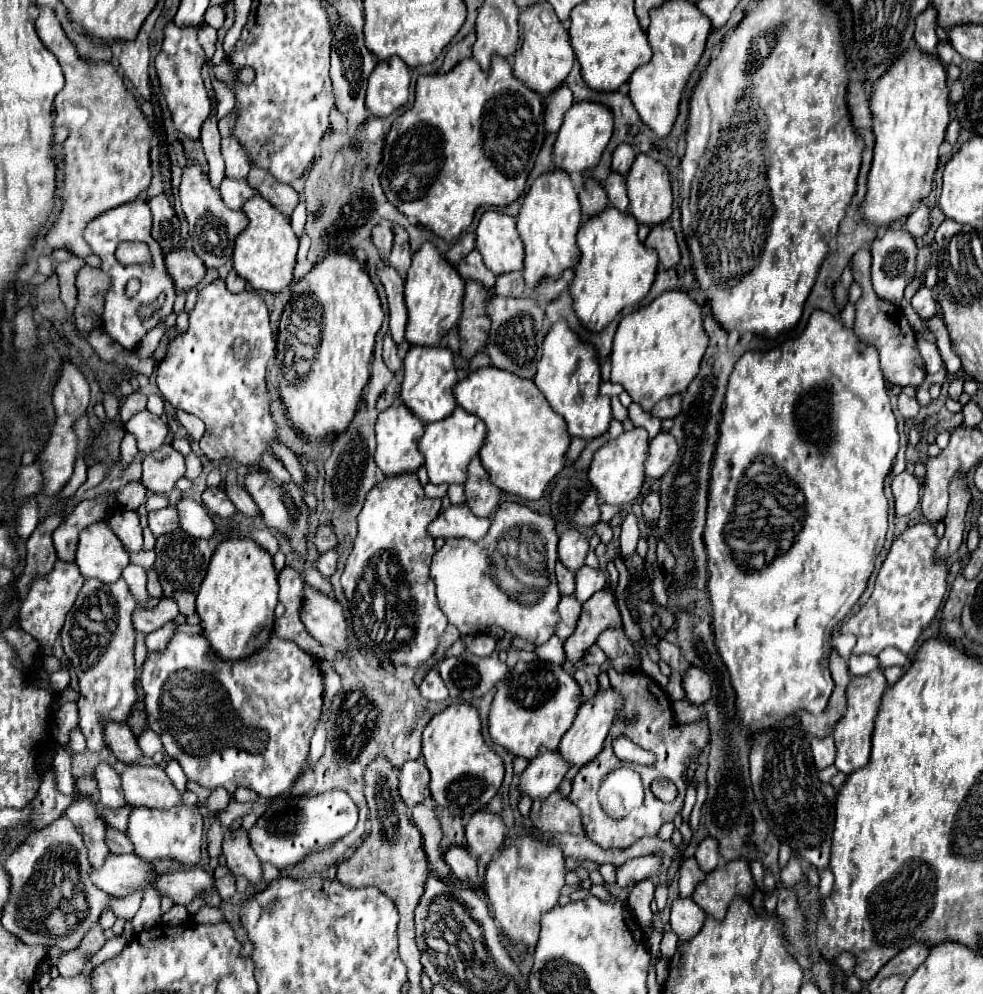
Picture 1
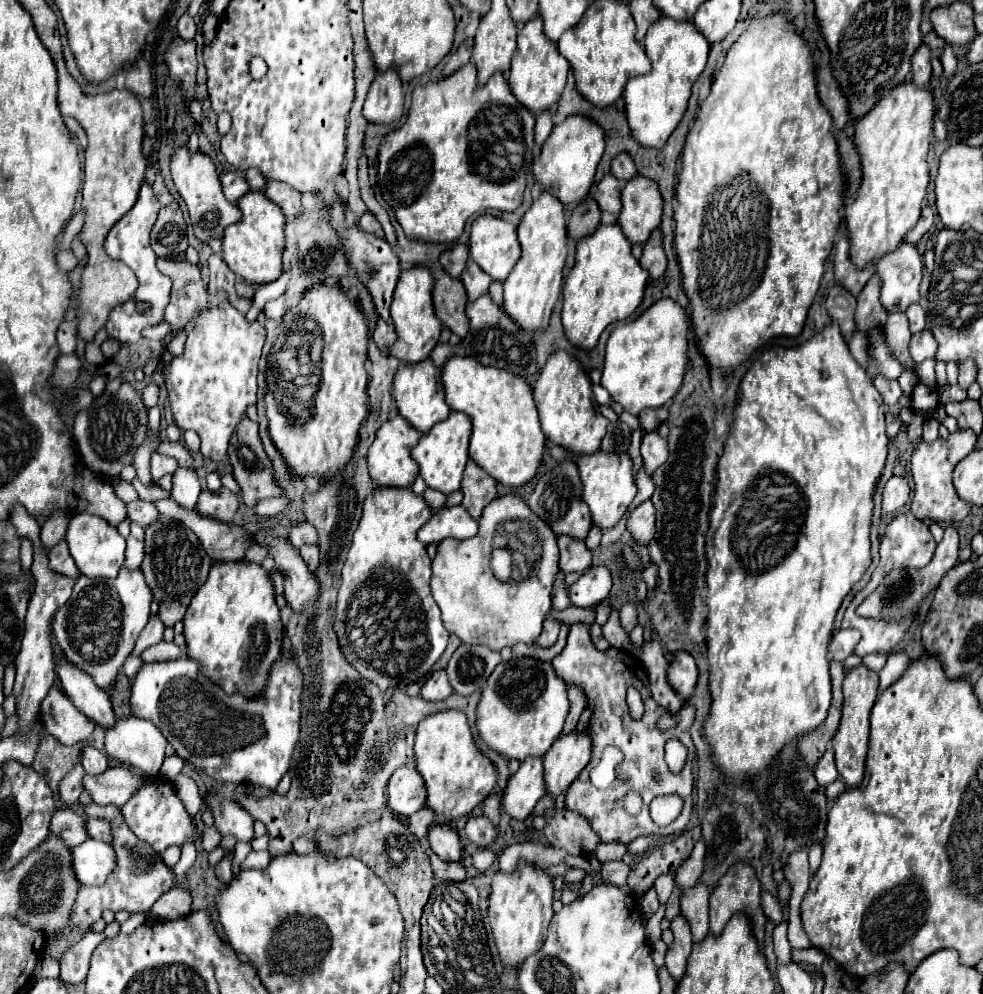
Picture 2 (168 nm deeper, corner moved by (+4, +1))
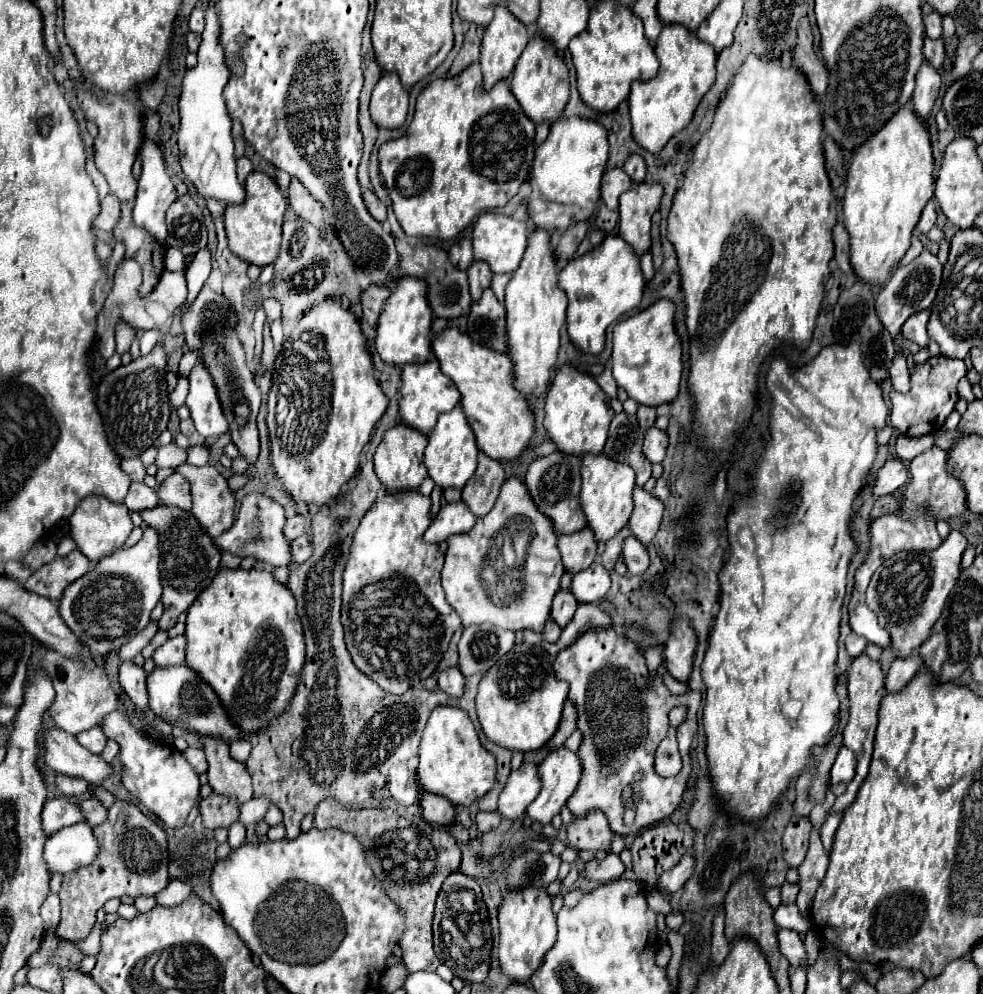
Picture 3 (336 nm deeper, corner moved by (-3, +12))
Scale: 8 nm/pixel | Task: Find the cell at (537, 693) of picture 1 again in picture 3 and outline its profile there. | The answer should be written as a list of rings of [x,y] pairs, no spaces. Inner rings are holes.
[[[515,644],[479,682],[477,714],[485,736],[507,750],[537,750],[555,734],[569,684],[555,678],[553,658],[531,644]]]

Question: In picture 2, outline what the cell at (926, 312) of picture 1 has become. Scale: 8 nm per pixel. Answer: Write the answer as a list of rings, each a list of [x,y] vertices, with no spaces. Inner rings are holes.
[[[912,303],[912,307],[908,307],[906,317],[910,321],[910,331],[912,333],[920,333],[926,327],[926,311],[922,309],[920,303]]]

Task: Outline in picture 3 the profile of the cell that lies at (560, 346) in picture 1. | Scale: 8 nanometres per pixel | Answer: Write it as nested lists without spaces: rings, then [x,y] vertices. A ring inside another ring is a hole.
[[[569,364],[561,366],[545,398],[545,430],[549,438],[555,442],[557,450],[573,456],[585,456],[587,452],[599,454],[605,446],[613,416],[615,412],[609,406],[609,398],[599,388],[595,378],[575,370]]]

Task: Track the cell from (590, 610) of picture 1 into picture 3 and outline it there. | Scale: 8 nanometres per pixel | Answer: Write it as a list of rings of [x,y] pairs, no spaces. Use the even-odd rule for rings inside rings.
[[[603,628],[589,629],[583,636],[579,636],[579,640],[575,640],[575,644],[571,644],[569,648],[565,648],[563,652],[557,654],[557,658],[553,662],[553,670],[555,670],[555,676],[559,680],[569,682],[569,686],[571,686],[569,688],[569,700],[577,708],[577,728],[583,734],[583,742],[577,750],[577,756],[583,762],[583,774],[581,774],[581,780],[579,780],[575,792],[567,800],[567,808],[571,810],[571,814],[575,818],[583,818],[591,810],[601,810],[607,816],[611,830],[615,834],[621,834],[621,836],[637,834],[641,828],[669,818],[677,810],[677,806],[681,804],[683,792],[687,788],[687,778],[691,772],[689,748],[691,748],[691,740],[697,732],[697,710],[701,704],[701,694],[689,690],[683,696],[673,696],[665,688],[665,684],[659,676],[653,676],[653,682],[649,686],[647,684],[649,670],[645,666],[643,652],[631,640],[617,634],[613,628],[607,630]],[[675,706],[687,706],[687,718],[677,728],[677,742],[679,742],[679,754],[683,760],[683,768],[677,776],[663,778],[655,772],[653,762],[655,762],[657,746],[669,730],[669,710]],[[639,770],[645,772],[645,778],[641,782],[633,782],[633,776]],[[635,790],[641,794],[639,802],[633,800]],[[627,810],[635,812],[635,820],[631,820],[631,822],[625,820]]]

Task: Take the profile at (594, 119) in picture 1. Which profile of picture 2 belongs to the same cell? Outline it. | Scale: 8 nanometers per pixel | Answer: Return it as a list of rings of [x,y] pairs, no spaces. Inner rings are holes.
[[[570,115],[562,121],[562,125],[556,125],[542,145],[542,153],[538,163],[534,163],[534,177],[544,187],[544,191],[550,191],[554,197],[558,197],[564,205],[580,203],[594,181],[596,167],[600,163],[600,157],[604,153],[604,129],[592,121],[584,119],[584,115]]]

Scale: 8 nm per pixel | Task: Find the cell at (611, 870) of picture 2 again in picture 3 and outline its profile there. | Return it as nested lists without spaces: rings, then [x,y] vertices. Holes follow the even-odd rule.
[[[607,854],[605,858],[601,860],[591,860],[585,864],[585,870],[583,870],[583,876],[591,882],[599,882],[599,884],[605,884],[605,882],[611,882],[611,880],[619,880],[621,874],[623,874],[625,866],[621,862],[621,858],[617,854]]]

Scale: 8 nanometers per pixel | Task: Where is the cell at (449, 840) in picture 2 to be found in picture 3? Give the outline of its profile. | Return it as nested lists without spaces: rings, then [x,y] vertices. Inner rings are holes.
[[[421,790],[419,804],[421,804],[421,816],[429,824],[433,824],[433,822],[439,822],[443,826],[453,824],[453,820],[455,820],[455,808],[453,808],[453,804],[447,798],[435,796],[433,792],[427,792],[427,790]]]

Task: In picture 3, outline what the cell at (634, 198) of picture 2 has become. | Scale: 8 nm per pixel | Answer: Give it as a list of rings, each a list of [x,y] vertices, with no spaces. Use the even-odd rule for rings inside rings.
[[[655,182],[635,184],[619,198],[619,236],[633,248],[637,256],[643,256],[651,246],[651,216],[659,210],[663,188]]]

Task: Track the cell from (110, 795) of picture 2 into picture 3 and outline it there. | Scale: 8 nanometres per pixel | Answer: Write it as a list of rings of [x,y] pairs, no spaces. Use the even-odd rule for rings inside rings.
[[[61,728],[47,730],[43,734],[43,746],[45,764],[59,774],[83,778],[91,786],[99,786],[111,776],[111,766],[101,760],[101,756],[87,752],[87,748],[83,748],[73,734],[63,732]]]

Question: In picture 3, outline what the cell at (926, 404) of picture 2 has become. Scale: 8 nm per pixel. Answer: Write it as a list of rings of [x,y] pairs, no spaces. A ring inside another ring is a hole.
[[[931,356],[929,360],[921,364],[913,364],[911,370],[911,388],[907,394],[901,394],[897,390],[889,392],[891,410],[889,410],[889,422],[899,436],[923,436],[937,432],[945,418],[955,410],[955,404],[959,400],[957,384],[967,374],[967,366],[963,360],[951,360],[945,356]]]

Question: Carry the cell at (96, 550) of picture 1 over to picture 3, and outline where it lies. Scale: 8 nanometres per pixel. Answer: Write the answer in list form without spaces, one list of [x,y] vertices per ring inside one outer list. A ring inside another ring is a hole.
[[[87,496],[87,498],[83,498],[77,504],[75,514],[71,516],[69,524],[71,524],[71,538],[75,540],[77,548],[91,562],[99,562],[101,558],[113,554],[115,550],[119,550],[123,546],[123,542],[127,540],[131,528],[133,528],[127,506],[111,502],[111,500],[103,498],[103,496]]]

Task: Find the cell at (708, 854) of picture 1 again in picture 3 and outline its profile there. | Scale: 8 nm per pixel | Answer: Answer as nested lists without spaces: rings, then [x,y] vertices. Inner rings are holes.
[[[691,854],[683,856],[683,860],[675,868],[671,868],[671,870],[663,872],[663,876],[659,876],[657,888],[663,890],[663,892],[669,892],[669,894],[677,892],[689,880],[689,876],[693,872],[693,866],[695,866],[695,858]]]

